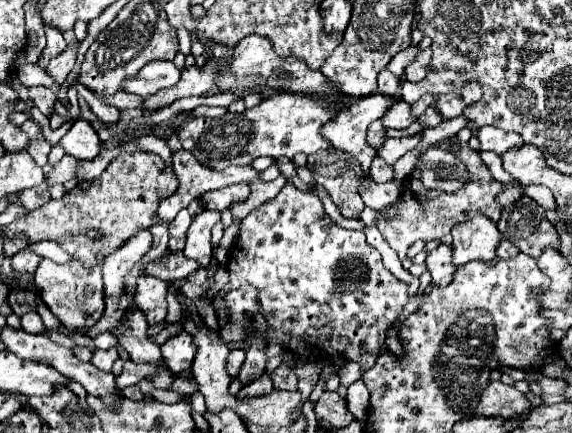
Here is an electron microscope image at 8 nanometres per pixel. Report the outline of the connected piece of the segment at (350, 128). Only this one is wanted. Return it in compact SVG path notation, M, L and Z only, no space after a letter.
M372 93L370 97L358 99L350 107L342 109L332 121L322 125L320 133L324 139L328 139L336 149L350 151L362 166L366 173L370 169L374 149L366 143L366 129L372 121L380 119L382 113L394 105L394 97L386 97L382 93Z

